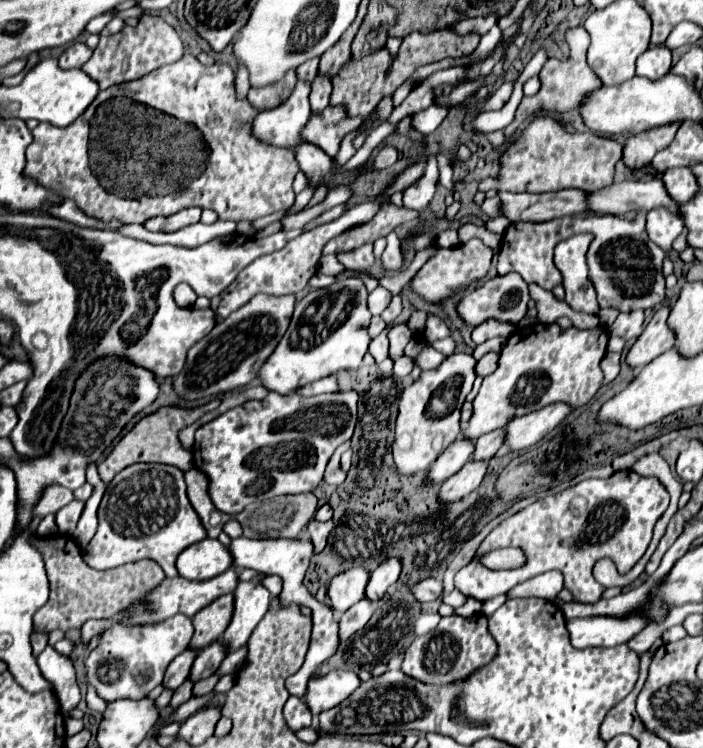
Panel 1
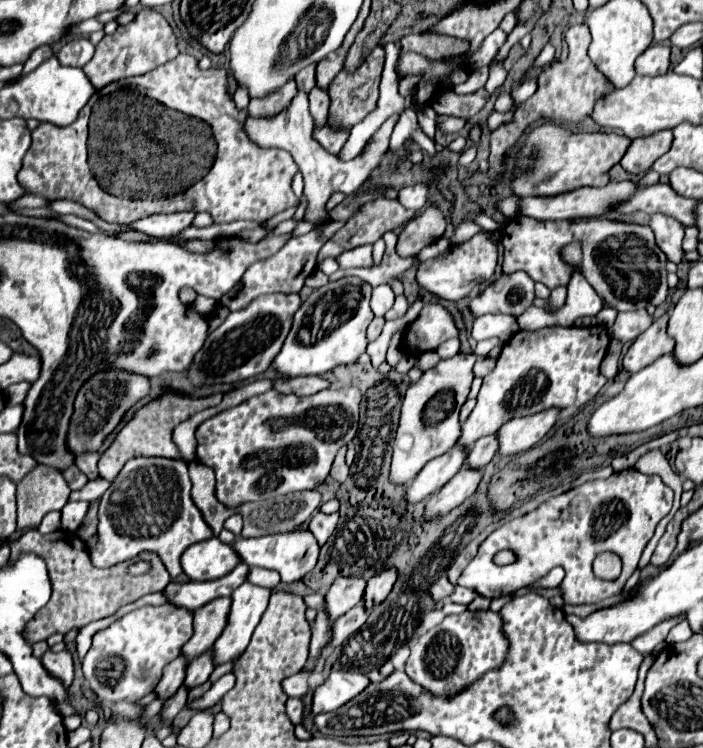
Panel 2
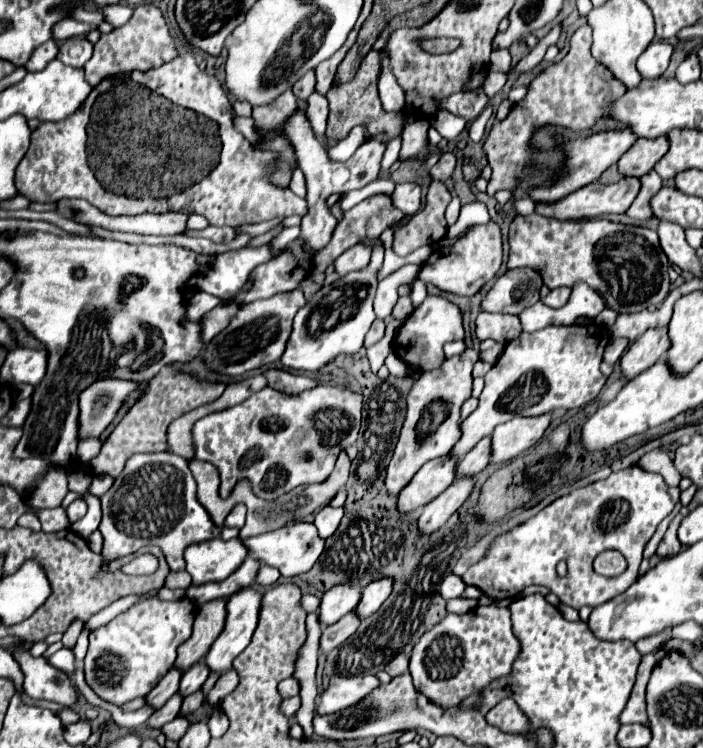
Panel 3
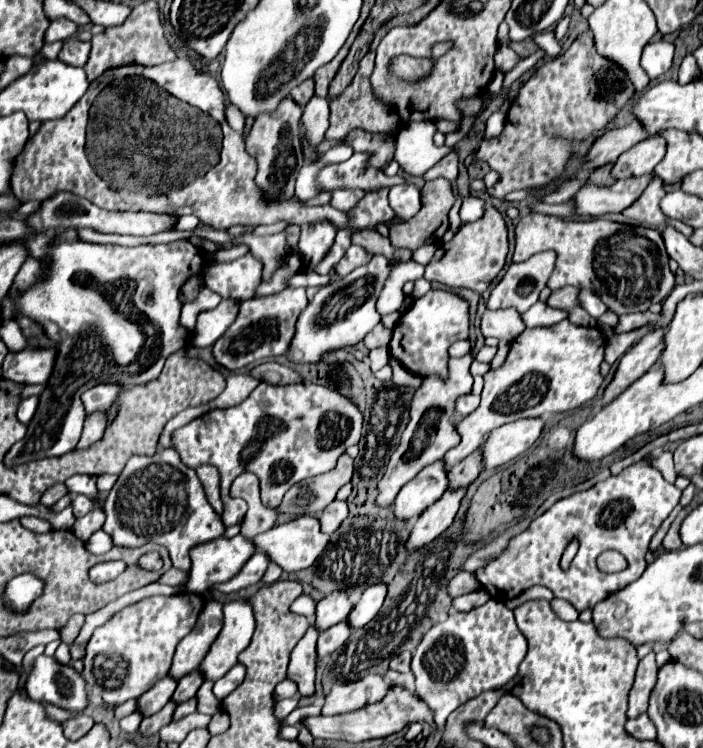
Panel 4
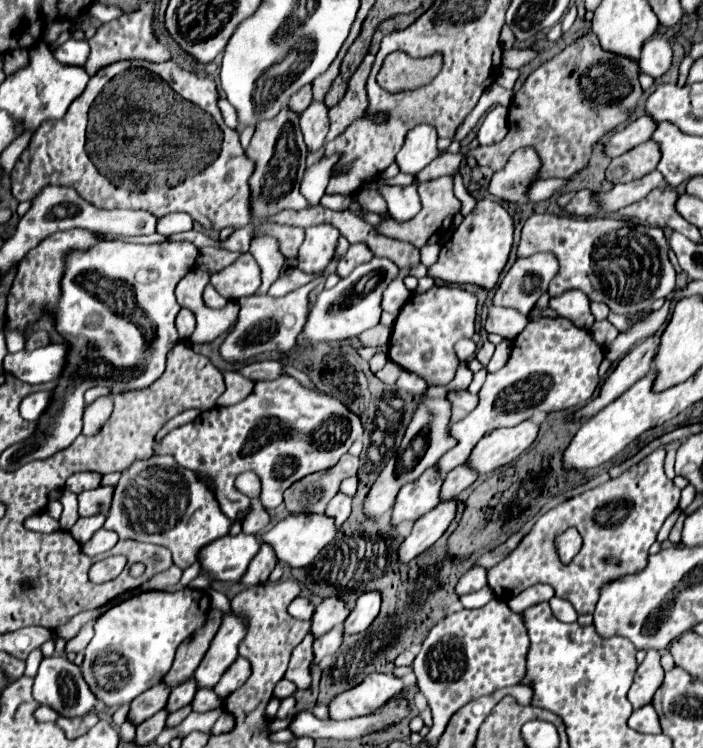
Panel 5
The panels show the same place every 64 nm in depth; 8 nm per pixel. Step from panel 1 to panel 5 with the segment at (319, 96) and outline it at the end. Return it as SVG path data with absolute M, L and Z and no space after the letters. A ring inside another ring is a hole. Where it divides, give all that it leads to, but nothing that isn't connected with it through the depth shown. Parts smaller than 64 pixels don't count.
M312 102L300 116L300 130L310 152L322 148L328 134L328 108L322 102Z

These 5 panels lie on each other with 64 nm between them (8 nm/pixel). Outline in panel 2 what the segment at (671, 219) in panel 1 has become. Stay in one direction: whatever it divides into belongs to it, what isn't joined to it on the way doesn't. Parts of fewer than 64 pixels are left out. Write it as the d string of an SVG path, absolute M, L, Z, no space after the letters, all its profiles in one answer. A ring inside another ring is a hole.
M654 214L650 220L650 228L654 230L656 242L668 256L668 260L672 260L674 264L682 264L686 256L686 252L682 250L684 226L674 218L668 218L664 214Z

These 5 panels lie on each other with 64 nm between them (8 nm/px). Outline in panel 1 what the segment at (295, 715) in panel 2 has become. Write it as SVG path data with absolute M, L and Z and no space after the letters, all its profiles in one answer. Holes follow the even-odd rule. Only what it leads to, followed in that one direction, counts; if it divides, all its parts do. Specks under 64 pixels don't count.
M290 696L286 706L284 706L284 718L288 722L288 726L296 732L300 728L306 728L310 726L312 722L312 714L310 714L310 708L304 704L302 698L296 698L296 696Z

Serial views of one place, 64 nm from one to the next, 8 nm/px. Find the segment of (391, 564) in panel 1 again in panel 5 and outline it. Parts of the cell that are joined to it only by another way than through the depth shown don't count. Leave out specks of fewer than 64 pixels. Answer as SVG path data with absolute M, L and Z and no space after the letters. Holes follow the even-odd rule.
M366 592L358 598L354 610L344 622L344 636L352 636L358 632L364 632L372 620L378 616L380 610L380 594L378 592Z

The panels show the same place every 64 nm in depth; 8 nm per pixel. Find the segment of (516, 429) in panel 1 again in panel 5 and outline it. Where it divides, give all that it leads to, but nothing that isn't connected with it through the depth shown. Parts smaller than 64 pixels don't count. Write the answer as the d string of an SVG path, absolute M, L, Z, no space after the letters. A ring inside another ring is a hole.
M528 420L512 428L496 428L476 444L466 464L474 472L478 472L478 476L488 474L516 460L534 442L536 434L538 434L538 424Z

